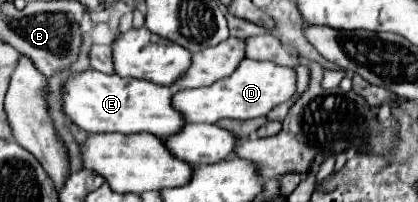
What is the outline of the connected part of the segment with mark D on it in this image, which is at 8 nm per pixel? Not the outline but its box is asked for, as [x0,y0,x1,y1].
[172,59,296,123]

